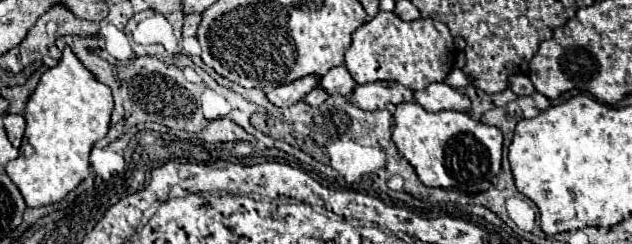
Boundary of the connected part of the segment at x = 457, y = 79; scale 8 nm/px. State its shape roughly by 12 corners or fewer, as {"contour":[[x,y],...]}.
{"contour":[[460,68],[448,74],[446,84],[454,88],[472,86],[468,74],[464,74]]}

